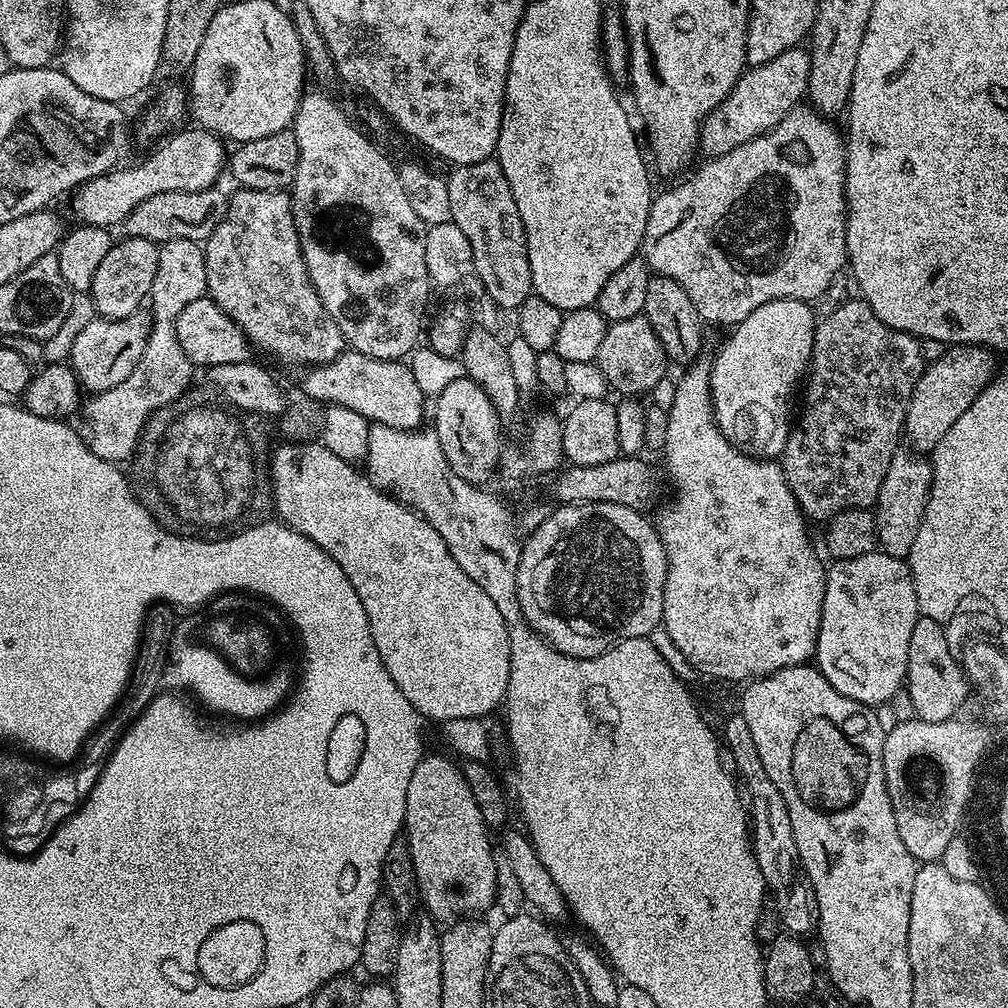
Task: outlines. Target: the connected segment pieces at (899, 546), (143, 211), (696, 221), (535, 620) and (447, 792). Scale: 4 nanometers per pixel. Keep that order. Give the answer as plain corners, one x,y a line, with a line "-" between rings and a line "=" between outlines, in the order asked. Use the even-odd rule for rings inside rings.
897,450
890,462
890,470
886,470
886,478
882,478
882,490
878,490
878,498
874,505
876,519
876,538
879,547
891,556
907,557
910,546
914,546
914,538
918,538
918,526
922,526
922,514
926,514
926,502
932,485
932,462
927,455
915,451
=
213,186
201,192
171,192
170,194
154,194
154,198
146,198
128,217
122,225
125,237
146,238
157,245
174,238
186,238
203,242
208,235
223,222
228,215
227,195
219,192
219,187
=
797,106
797,107
796,107
796,108
795,108
795,110
794,110
794,111
793,111
793,112
791,112
791,113
790,113
790,114
786,114
786,118
782,118
782,122
778,122
778,126
774,126
774,127
773,127
773,128
771,128
771,129
770,129
770,130
769,130
769,131
768,131
768,133
766,133
766,134
765,134
765,135
764,135
764,136
756,136
756,137
754,137
754,138
753,138
753,139
752,139
752,140
751,140
751,141
750,141
750,142
746,142
746,143
745,143
745,144
743,144
743,145
742,145
742,146
738,146
738,147
737,147
737,148
735,148
735,149
734,149
734,150
730,150
730,154
722,154
722,155
721,155
721,156
714,156
714,157
711,157
711,158
708,158
708,159
705,159
705,160
704,160
704,161
703,161
703,162
704,162
704,163
705,163
705,164
704,164
704,165
702,165
702,166
701,166
701,168
700,168
700,169
698,169
698,170
697,170
697,172
696,172
696,173
694,173
694,172
695,172
695,171
693,171
693,172
692,172
692,173
691,173
691,175
689,175
689,176
688,176
688,177
687,177
687,178
684,178
684,179
688,179
688,178
689,178
689,180
684,180
684,179
681,179
681,180
680,180
680,181
679,181
679,182
676,182
676,183
680,183
680,182
681,182
681,184
676,184
676,185
674,185
674,186
673,186
673,188
672,188
672,189
670,189
670,190
669,190
669,192
664,192
664,193
662,193
662,194
661,194
661,196
660,196
660,193
659,193
659,195
657,195
657,196
656,196
656,197
655,197
655,199
653,199
653,201
652,201
652,205
651,205
651,206
650,206
650,218
649,218
649,219
648,219
648,221
647,221
647,222
646,222
646,234
645,234
645,235
644,235
644,242
643,242
643,245
642,245
642,255
643,255
643,257
644,257
644,260
645,260
645,261
646,261
646,262
647,262
647,264
648,264
648,266
649,266
649,269
651,269
651,271
652,271
652,272
653,272
653,273
655,273
655,275
657,275
657,276
665,276
665,277
666,277
666,278
674,278
674,282
678,282
678,286
682,286
682,290
686,290
686,294
690,294
690,302
694,302
694,306
695,306
695,307
696,307
696,309
697,309
697,310
698,310
698,314
699,314
699,315
700,315
700,319
701,319
701,321
704,321
704,322
707,322
707,323
708,323
708,324
709,324
709,325
711,325
711,324
710,324
710,323
712,323
712,324
728,324
728,325
727,325
727,326
735,326
735,325
737,325
737,324
741,324
741,323
742,323
742,321
744,321
744,319
746,319
746,317
748,317
748,316
749,316
749,315
750,315
750,314
754,314
754,310
758,310
758,306
766,306
766,302
774,302
774,301
775,301
775,300
803,300
803,301
805,301
805,302
816,302
816,299
818,299
818,298
819,298
819,296
820,296
820,295
822,295
822,294
823,294
823,292
824,292
824,291
826,291
826,290
827,290
827,288
828,288
828,287
830,287
830,286
831,286
831,284
832,284
832,279
834,279
834,278
835,278
835,276
836,276
836,275
838,275
838,274
839,274
839,272
840,272
840,271
842,271
842,270
843,270
843,271
845,271
845,268
846,268
846,261
847,261
847,259
848,259
848,247
847,247
847,246
846,246
846,222
847,222
847,221
848,221
848,195
847,195
847,194
846,194
846,193
845,193
845,192
844,192
844,145
845,145
845,143
846,143
846,140
845,140
845,137
844,137
844,136
843,136
843,135
841,135
841,133
840,133
840,136
839,136
839,134
838,134
838,133
836,133
836,128
835,128
835,126
834,126
834,125
832,125
832,124
835,124
835,123
833,123
833,121
832,121
832,120
831,120
831,119
829,119
829,117
827,117
827,116
822,116
822,115
820,115
820,113
819,113
819,112
817,112
817,111
816,111
816,109
815,109
815,108
813,108
813,107
811,107
811,106
=
594,502
593,504
561,504
553,507
550,518
547,518
543,524
538,526
533,532
527,533
526,539
523,541
520,552
520,565
518,566
518,574
516,575
516,593
518,594
518,602
520,603
520,615
528,621
529,626
539,634
544,642
554,650
558,650
567,656
578,658
578,652
584,650
580,648
582,644
578,644
576,650
570,648
568,638
562,636
576,636
576,634
596,634
600,636
600,642
596,642
596,648
604,652
612,647
612,638
620,634
620,640
628,640
634,638
634,634
640,636
651,637
652,631
661,627
664,618
664,587
666,586
666,574
668,573
668,559
666,558
666,550
664,544
660,541
660,536
656,532
655,523
651,519
644,517
643,511
635,508
627,508
626,506
618,506
614,502
=
424,755
406,789
403,835
414,862
419,903
437,922
472,918
496,903
495,862
490,829
455,759

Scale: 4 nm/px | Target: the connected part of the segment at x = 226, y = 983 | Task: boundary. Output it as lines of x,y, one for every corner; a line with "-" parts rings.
237,917
216,925
208,935
198,938
194,953
198,958
194,978
198,978
202,986
235,993
239,987
251,983
264,970
267,941
268,936
265,936
263,929
259,929
249,917

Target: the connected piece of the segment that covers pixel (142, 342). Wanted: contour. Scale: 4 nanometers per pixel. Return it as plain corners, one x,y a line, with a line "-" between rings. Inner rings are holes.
144,310
121,320
92,320
90,326
84,327
82,334
75,339
70,357
70,365
76,373
80,388
85,393
95,394
110,390
110,386
118,386
118,382
126,382
134,366
138,366
142,350
146,350
148,332
151,329
152,320

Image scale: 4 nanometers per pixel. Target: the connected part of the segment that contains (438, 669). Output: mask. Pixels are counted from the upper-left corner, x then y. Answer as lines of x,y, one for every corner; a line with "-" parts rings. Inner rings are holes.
302,442
294,450
286,450
277,455
276,494
272,498
278,516
280,512
279,519
289,528
313,540
318,547
326,550
326,554
330,554
330,558
334,558
334,562
338,562
338,566
342,566
342,574
350,578
350,586
354,586
354,594
358,594
358,602
362,602
362,610
366,610
370,634
374,638
374,646
378,646
382,666
386,666
386,674
394,678
394,686
398,686
402,694
410,696
410,706
417,708
421,716
429,721
443,722
463,716
487,717
487,712
492,712
499,704
501,707
505,703
510,682
510,638
506,622
502,614
498,614
498,606
494,606
490,594
486,594
486,590
482,590
482,586
478,586
478,582
474,582
474,578
470,578
470,574
466,574
466,570
462,570
458,562
454,562
446,542
442,542
442,534
438,534
438,530
434,530
430,522
426,522
408,505
401,504
389,493
376,488
361,469
359,472
358,469
351,468
340,456
343,455
339,451
326,448
320,442

